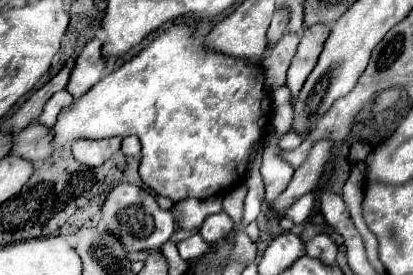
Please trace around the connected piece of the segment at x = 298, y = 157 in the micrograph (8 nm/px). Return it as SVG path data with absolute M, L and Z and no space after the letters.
M305 140L302 144L293 151L282 151L281 156L284 160L289 162L293 168L298 168L304 160L308 157L313 144Z

